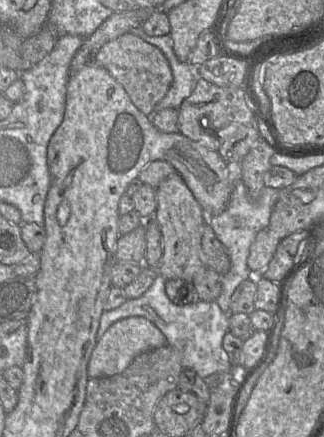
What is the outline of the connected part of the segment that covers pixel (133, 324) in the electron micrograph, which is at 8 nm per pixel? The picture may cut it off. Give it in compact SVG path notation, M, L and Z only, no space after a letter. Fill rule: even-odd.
M130 316L112 324L100 338L88 362L88 377L109 377L123 372L141 353L167 344L161 330L142 316Z

